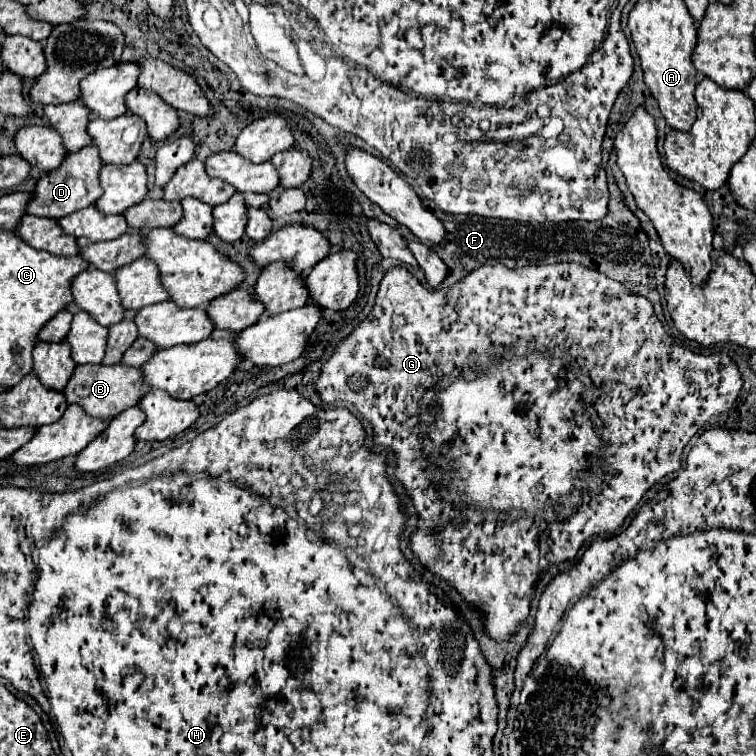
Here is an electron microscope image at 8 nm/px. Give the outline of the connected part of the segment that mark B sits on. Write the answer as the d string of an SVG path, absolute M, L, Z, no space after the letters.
M84 364L84 366L76 366L72 378L68 380L62 392L68 404L82 406L88 416L100 418L100 420L112 420L122 410L136 406L136 402L142 398L142 392L144 392L142 372L140 368L132 368L124 364L114 364L114 366Z

